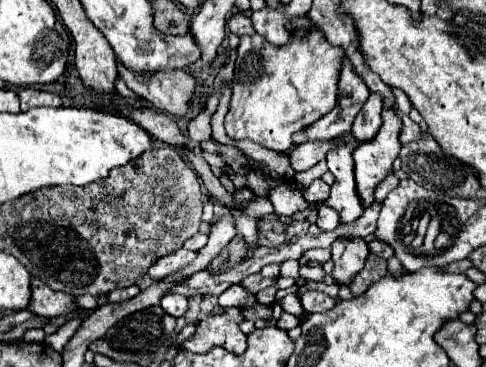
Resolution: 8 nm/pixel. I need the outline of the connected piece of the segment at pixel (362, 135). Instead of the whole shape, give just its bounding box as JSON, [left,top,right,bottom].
[351,95,381,143]

